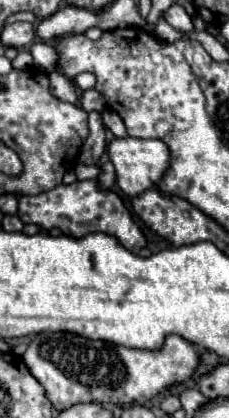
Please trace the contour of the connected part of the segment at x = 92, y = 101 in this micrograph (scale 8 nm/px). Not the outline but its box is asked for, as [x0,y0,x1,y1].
[81,88,105,112]

